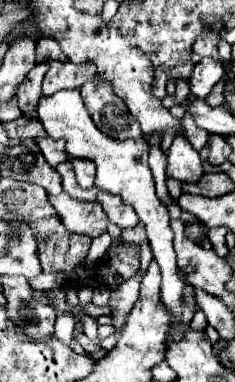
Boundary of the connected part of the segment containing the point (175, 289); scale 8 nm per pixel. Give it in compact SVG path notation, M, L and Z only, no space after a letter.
M58 91L50 97L42 97L38 103L38 119L42 121L48 137L52 139L64 139L66 141L66 151L74 157L86 157L96 163L96 187L122 197L122 201L130 207L134 207L136 215L144 223L148 231L148 243L154 255L154 261L160 267L162 273L162 285L160 285L160 301L166 307L166 311L174 317L180 319L184 311L184 289L186 283L178 275L178 265L176 265L176 253L172 247L172 229L170 229L170 217L168 209L160 203L154 191L154 179L152 171L148 167L148 143L146 139L126 139L118 141L102 133L92 117L88 115L80 91Z

